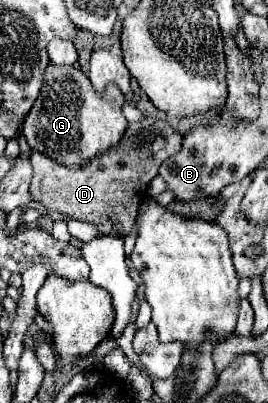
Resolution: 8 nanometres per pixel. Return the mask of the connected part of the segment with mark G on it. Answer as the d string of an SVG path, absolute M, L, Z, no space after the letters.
M50 63L42 91L22 123L22 135L34 151L44 153L60 165L72 169L84 167L94 157L104 155L120 143L128 127L128 121L122 115L122 105L124 95L116 85L108 85L104 95L98 95L92 89L90 79L78 67Z

